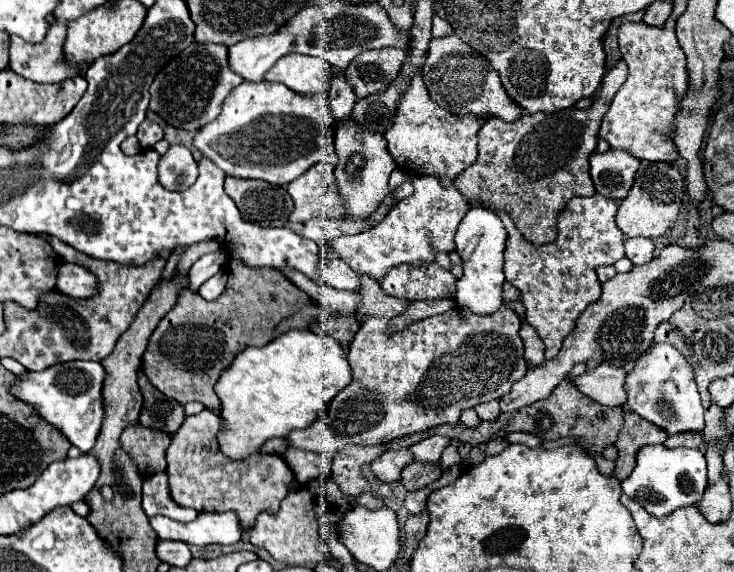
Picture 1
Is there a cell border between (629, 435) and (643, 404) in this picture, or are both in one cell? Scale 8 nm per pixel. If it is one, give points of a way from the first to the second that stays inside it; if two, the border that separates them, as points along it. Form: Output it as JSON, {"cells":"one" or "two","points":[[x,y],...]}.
{"cells":"two","points":[[625,405],[628,405],[630,410],[639,414],[642,418],[653,422],[656,426],[661,426],[669,435]]}

